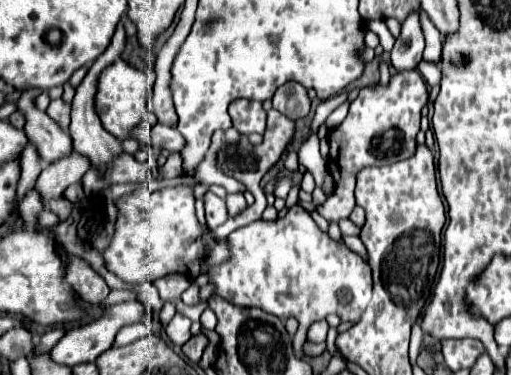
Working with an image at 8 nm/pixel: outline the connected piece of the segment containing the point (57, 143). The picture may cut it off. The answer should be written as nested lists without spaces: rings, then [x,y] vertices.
[[[37,89],[23,91],[17,101],[17,109],[25,117],[23,131],[29,139],[29,143],[35,145],[35,149],[45,165],[49,161],[55,161],[57,157],[65,157],[65,153],[71,153],[73,145],[69,141],[69,135],[65,131],[61,131],[59,125],[45,111],[39,111],[35,107],[35,97],[41,92]]]

